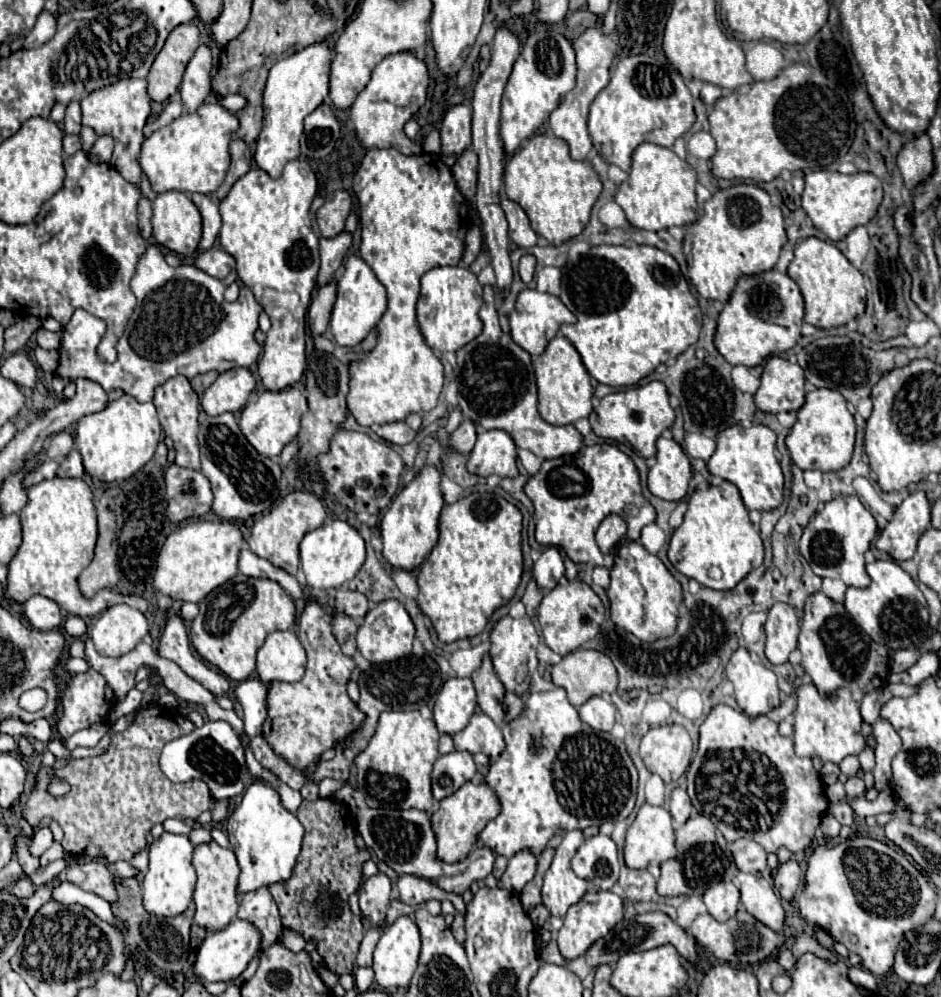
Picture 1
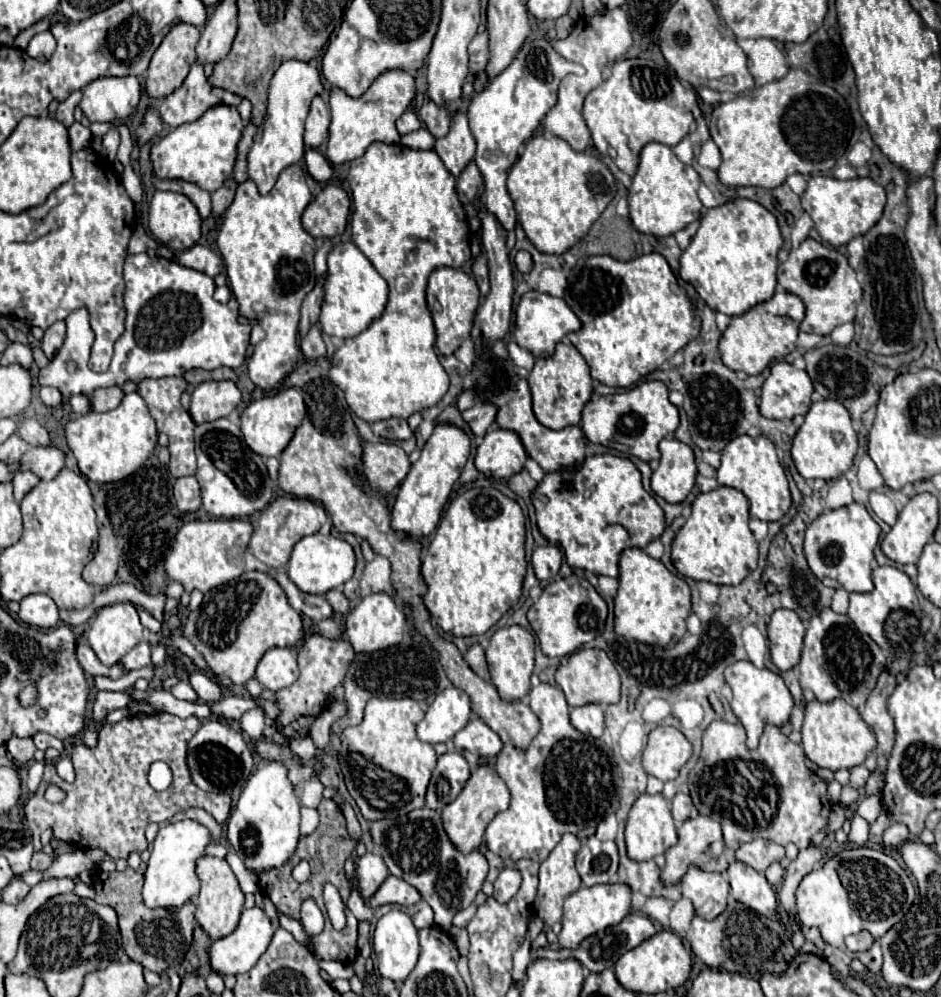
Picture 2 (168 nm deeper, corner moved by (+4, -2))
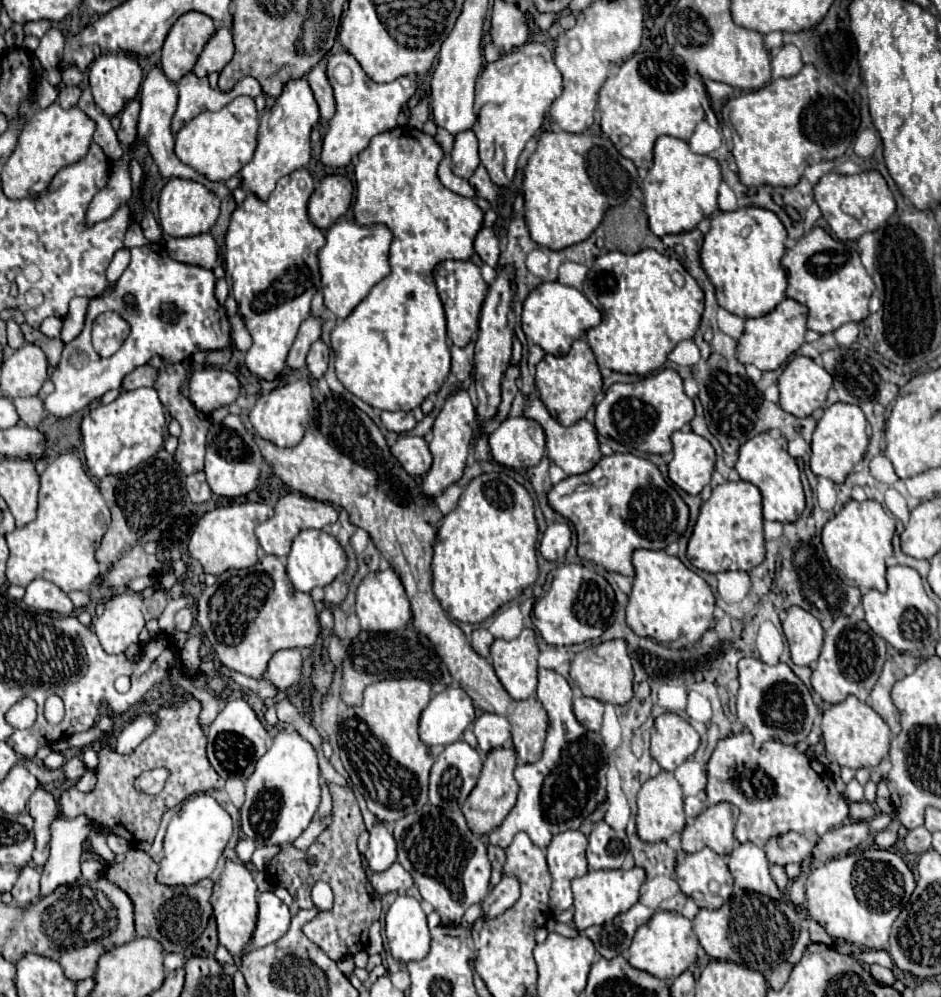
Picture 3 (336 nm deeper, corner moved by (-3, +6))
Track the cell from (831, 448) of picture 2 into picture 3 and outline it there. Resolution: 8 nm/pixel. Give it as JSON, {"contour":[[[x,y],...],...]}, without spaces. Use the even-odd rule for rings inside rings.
{"contour":[[[836,402],[824,408],[822,418],[816,424],[812,434],[812,454],[810,454],[810,470],[816,476],[830,478],[834,482],[844,482],[846,476],[854,470],[854,466],[864,458],[868,446],[866,434],[866,418],[864,412],[848,402]]]}

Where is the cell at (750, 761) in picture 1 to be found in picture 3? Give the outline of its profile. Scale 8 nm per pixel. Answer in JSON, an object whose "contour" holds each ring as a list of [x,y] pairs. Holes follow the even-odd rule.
{"contour":[[[746,728],[718,740],[708,760],[706,796],[712,804],[734,804],[740,810],[734,836],[738,842],[752,842],[756,846],[764,846],[770,836],[790,830],[816,844],[824,832],[842,826],[848,818],[848,804],[834,788],[834,780],[826,766],[816,762],[810,754],[798,752],[796,746],[786,746],[774,740],[758,750]]]}

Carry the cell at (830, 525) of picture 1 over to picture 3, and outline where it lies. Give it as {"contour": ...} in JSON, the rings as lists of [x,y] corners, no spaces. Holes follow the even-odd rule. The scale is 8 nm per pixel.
{"contour":[[[850,500],[844,508],[832,516],[822,528],[822,546],[826,550],[830,566],[846,583],[860,590],[886,590],[886,558],[892,556],[892,536],[896,530],[894,518],[876,502]]]}

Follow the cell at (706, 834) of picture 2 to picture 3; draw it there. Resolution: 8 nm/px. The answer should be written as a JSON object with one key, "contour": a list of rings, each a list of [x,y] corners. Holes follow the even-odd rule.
{"contour":[[[720,802],[716,806],[706,808],[702,814],[694,818],[682,832],[682,850],[686,854],[698,852],[700,848],[708,846],[716,854],[728,856],[734,848],[734,834],[732,828],[738,818],[738,808]]]}

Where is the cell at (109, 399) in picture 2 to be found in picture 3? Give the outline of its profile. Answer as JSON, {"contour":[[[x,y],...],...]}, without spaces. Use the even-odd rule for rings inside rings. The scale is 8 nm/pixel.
{"contour":[[[150,366],[136,368],[134,372],[126,374],[126,378],[122,380],[122,392],[130,392],[130,390],[136,390],[140,386],[152,386],[156,380],[156,374],[158,374],[158,370],[154,370]]]}

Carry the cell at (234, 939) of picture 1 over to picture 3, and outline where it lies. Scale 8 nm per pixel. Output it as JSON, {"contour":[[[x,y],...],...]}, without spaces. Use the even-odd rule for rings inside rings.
{"contour":[[[274,892],[260,894],[258,896],[258,920],[256,920],[254,934],[248,942],[248,948],[262,948],[282,938],[288,932],[290,918],[292,914],[288,906]]]}

